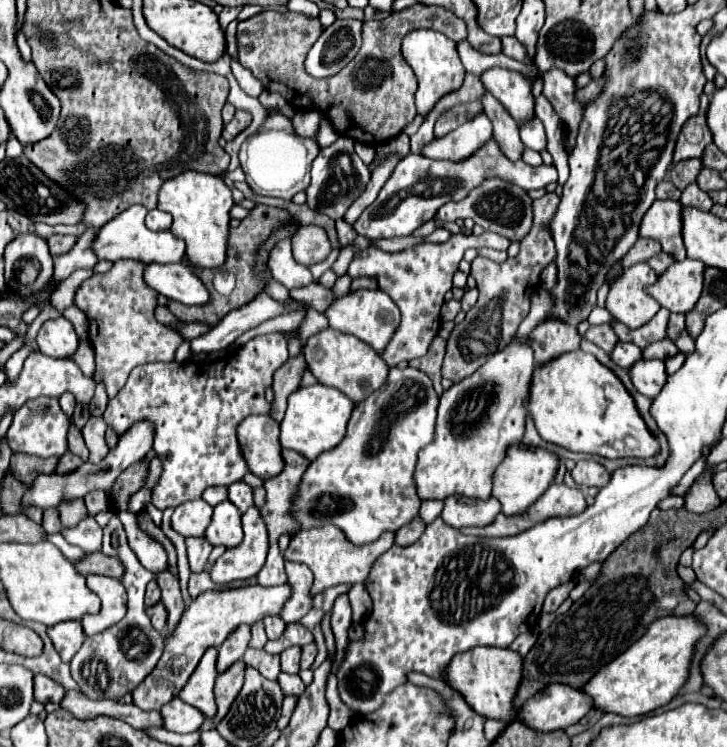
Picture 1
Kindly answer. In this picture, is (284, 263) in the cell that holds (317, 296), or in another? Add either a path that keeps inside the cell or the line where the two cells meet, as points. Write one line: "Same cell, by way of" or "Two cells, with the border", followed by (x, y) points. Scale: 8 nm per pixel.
Two cells, with the border (290, 291), (295, 288), (304, 288), (305, 286), (309, 286), (309, 284), (312, 284), (314, 281)

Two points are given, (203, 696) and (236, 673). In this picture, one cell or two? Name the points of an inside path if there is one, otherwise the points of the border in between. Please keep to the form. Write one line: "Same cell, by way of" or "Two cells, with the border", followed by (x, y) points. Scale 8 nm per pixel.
Two cells, with the border (213, 721), (218, 712), (216, 698), (214, 697), (214, 685), (216, 684), (216, 679), (218, 678), (218, 675)

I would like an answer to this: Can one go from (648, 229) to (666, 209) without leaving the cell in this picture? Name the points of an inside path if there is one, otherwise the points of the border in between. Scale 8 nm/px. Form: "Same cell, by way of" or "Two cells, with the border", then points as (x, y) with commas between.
Same cell, by way of (653, 213)

